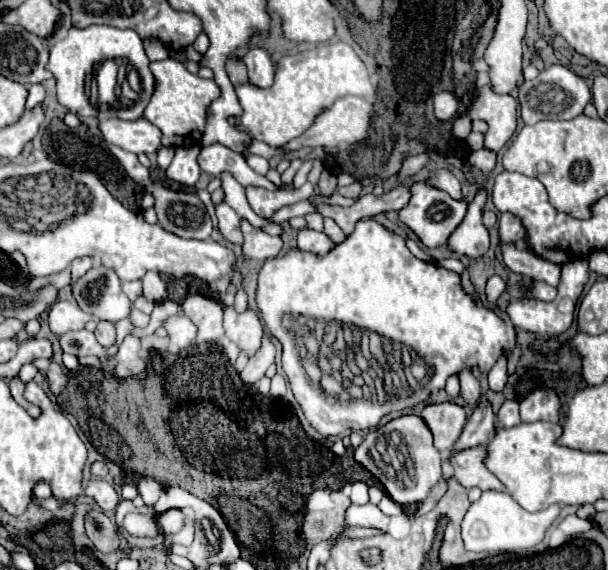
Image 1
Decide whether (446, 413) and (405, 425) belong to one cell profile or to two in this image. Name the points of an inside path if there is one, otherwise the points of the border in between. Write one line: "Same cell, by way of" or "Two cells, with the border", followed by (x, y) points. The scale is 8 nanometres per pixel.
Two cells, with the border (420, 416), (430, 429), (430, 432), (432, 432), (434, 446), (445, 459)

